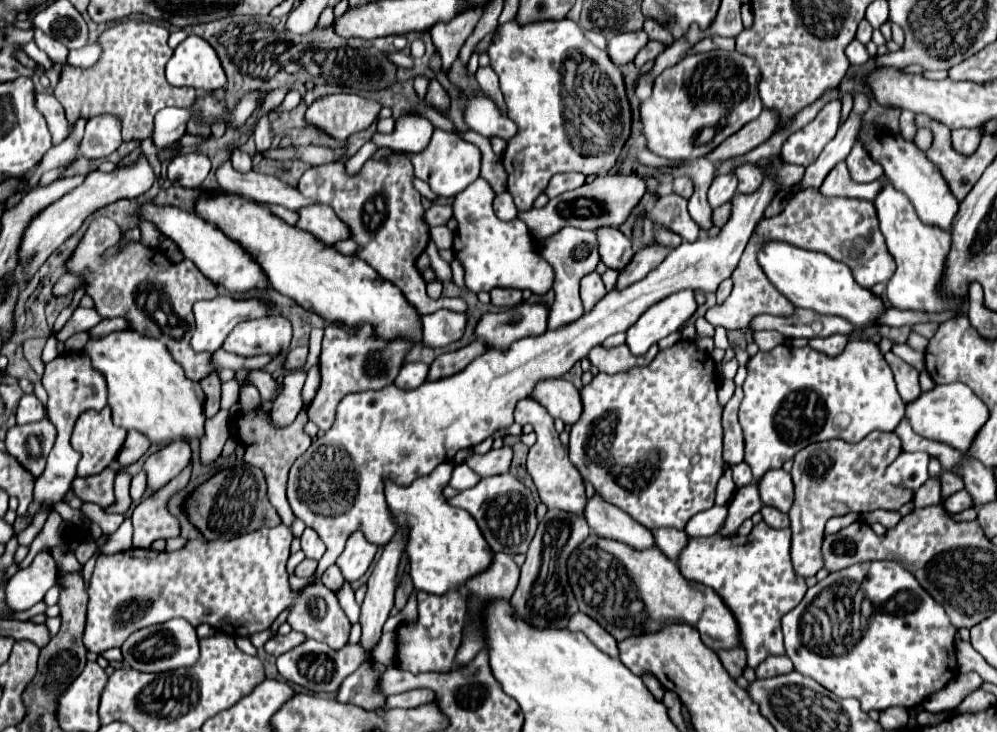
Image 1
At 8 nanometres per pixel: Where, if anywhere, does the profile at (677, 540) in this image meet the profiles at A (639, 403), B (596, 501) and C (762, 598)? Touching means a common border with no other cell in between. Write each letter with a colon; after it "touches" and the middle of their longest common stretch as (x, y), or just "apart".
A: touches (668, 527)
B: touches (652, 538)
C: touches (682, 548)

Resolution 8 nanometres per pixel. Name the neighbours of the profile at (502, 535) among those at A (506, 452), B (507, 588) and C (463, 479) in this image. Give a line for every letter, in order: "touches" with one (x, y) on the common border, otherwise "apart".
A: touches (494, 475)
B: touches (502, 552)
C: touches (470, 487)

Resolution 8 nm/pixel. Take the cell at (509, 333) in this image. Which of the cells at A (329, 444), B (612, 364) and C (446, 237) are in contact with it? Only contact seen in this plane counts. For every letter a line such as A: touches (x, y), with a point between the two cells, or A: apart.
A: touches (519, 339)
B: apart
C: apart

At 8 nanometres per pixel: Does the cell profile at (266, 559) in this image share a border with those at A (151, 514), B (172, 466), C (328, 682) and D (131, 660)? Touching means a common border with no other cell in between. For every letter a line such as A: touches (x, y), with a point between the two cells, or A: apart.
A: touches (141, 549)
B: apart
C: touches (326, 644)
D: touches (158, 623)

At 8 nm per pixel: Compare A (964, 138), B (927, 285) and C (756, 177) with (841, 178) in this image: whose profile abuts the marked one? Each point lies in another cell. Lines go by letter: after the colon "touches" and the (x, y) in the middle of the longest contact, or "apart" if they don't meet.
A: apart
B: touches (880, 190)
C: apart

